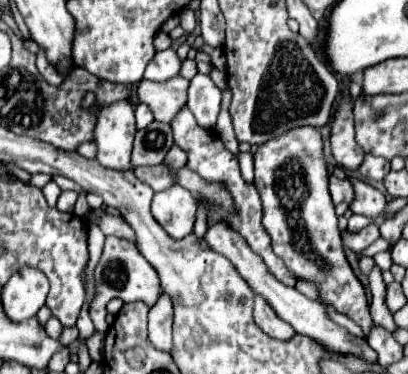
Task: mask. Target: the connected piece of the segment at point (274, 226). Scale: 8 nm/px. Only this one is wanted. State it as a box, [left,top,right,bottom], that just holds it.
[255,126,373,338]

